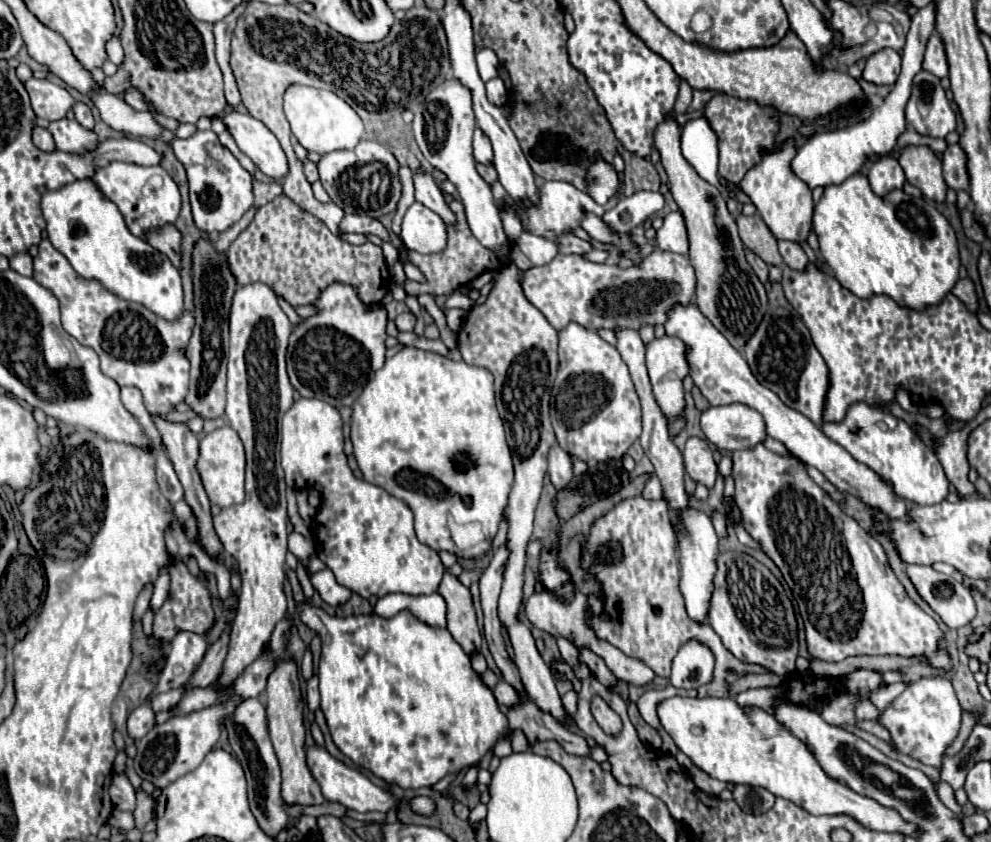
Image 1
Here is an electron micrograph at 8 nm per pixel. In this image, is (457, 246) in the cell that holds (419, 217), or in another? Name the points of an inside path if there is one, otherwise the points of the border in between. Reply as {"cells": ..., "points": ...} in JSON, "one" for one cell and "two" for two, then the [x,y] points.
{"cells":"two","points":[[405,250],[415,251],[416,253],[421,254],[438,254],[444,252],[448,242],[446,225]]}

